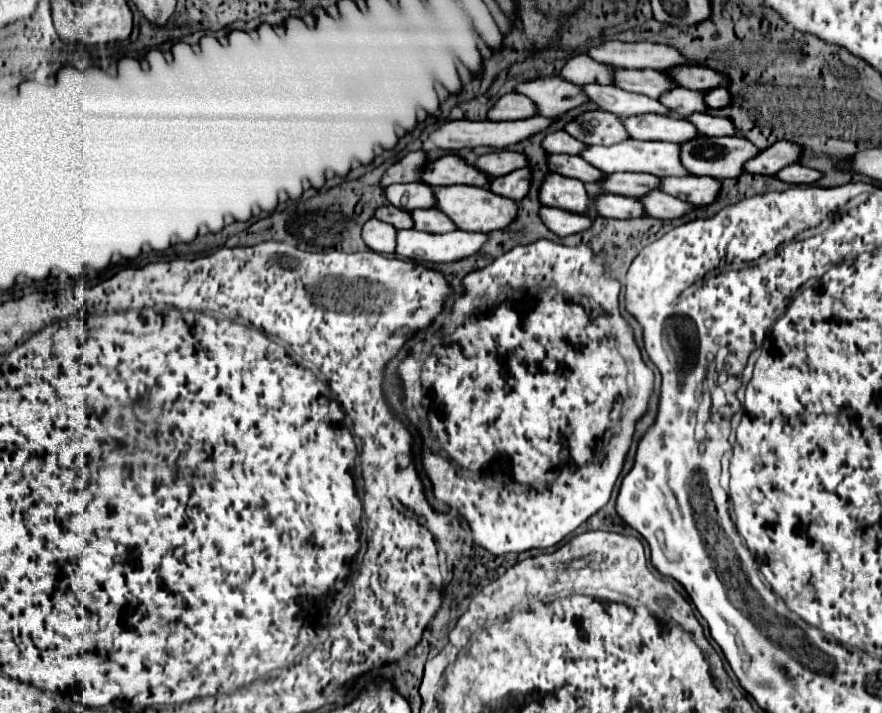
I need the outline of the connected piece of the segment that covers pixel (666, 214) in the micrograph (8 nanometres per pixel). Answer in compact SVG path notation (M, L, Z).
M650 192L644 198L640 198L642 204L646 206L648 216L652 218L662 218L662 220L674 220L674 218L682 218L686 216L686 212L690 212L690 208L694 208L692 204L678 200L670 194L664 192Z

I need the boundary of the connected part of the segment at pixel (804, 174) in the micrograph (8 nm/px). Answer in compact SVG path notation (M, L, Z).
M790 164L790 166L786 166L784 170L780 170L776 174L776 178L780 178L782 182L790 182L790 184L814 184L822 176L824 176L822 172L806 168L806 166L800 166L800 164Z

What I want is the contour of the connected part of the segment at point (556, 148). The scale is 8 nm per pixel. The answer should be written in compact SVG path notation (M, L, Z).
M558 130L554 134L548 134L544 138L542 146L550 154L574 154L574 156L578 156L582 152L582 148L584 148L584 144L578 142L576 138L572 138L566 130Z

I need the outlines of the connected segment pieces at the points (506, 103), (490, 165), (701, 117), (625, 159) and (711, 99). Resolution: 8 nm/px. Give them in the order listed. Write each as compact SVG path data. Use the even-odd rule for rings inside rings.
M518 92L506 94L498 100L498 104L490 110L490 120L522 120L536 114L536 106L528 96L522 96Z
M500 150L500 152L480 156L474 166L478 166L490 178L498 178L498 176L504 176L504 174L510 174L518 168L528 166L528 158L526 158L526 154L520 154L520 152Z
M696 112L688 118L704 136L736 136L734 124L728 118L714 118L706 112Z
M624 140L614 146L588 146L580 154L588 164L596 166L606 174L614 172L646 172L654 176L688 176L686 168L682 168L680 160L680 144L672 142L642 142L642 140Z
M714 88L706 92L706 104L710 108L726 108L730 106L730 92L726 88Z

